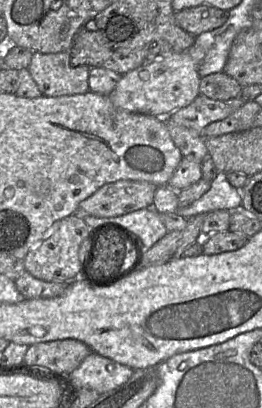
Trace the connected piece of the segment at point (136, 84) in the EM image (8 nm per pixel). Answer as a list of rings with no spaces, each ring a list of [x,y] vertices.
[[[181,52],[147,61],[142,66],[128,71],[107,96],[115,107],[128,112],[167,117],[192,103],[200,94],[200,80],[191,56],[187,52]]]

